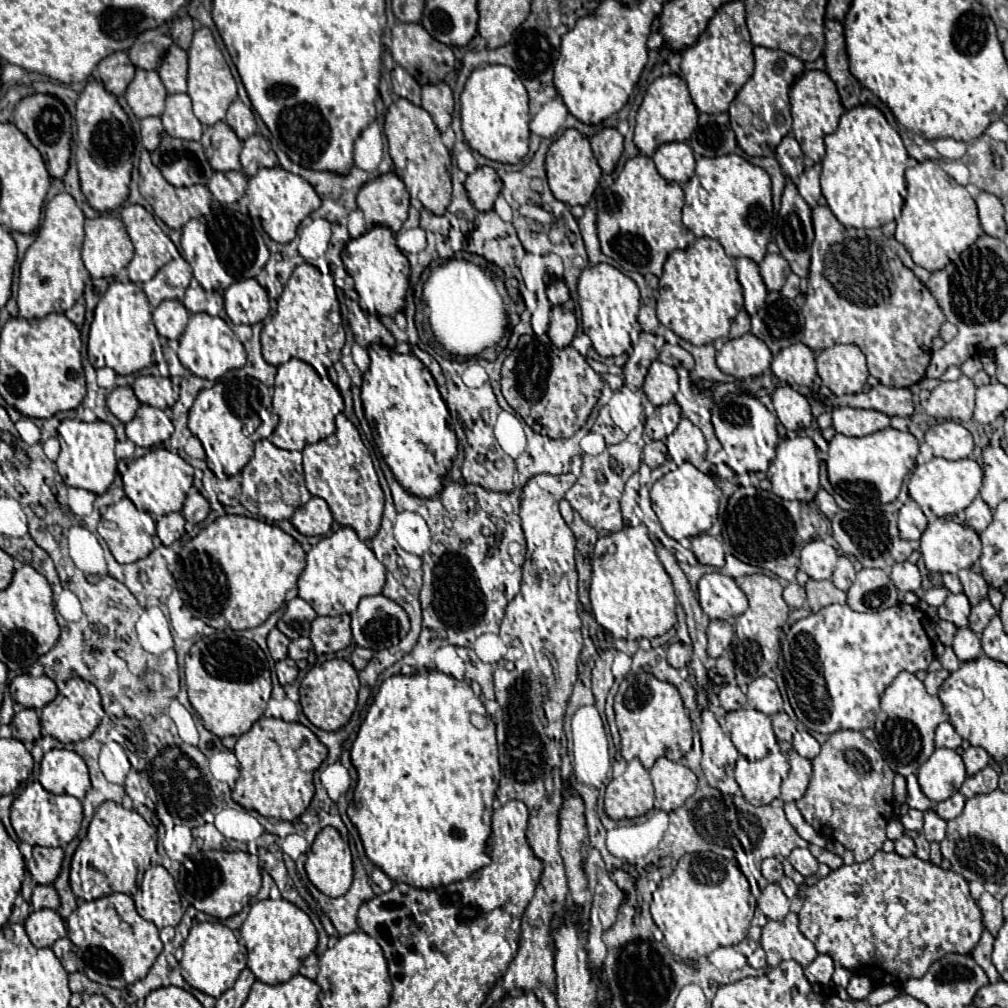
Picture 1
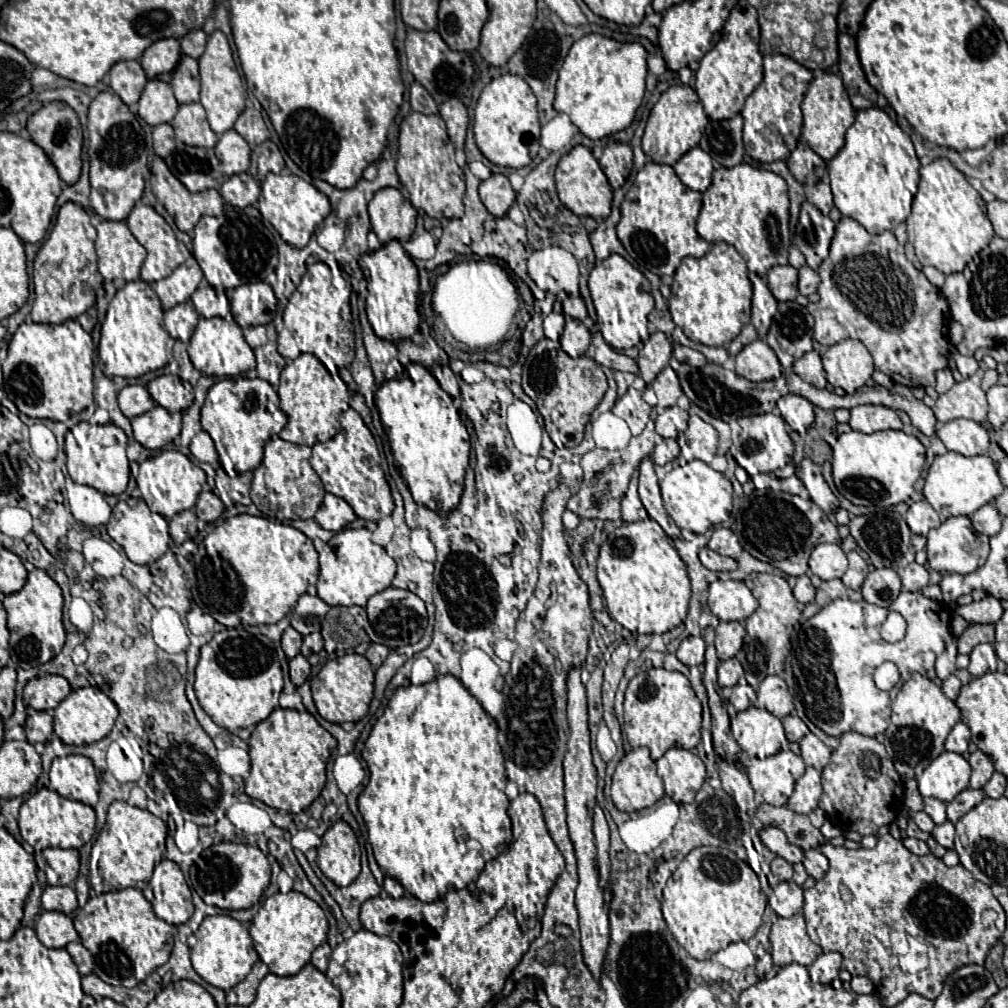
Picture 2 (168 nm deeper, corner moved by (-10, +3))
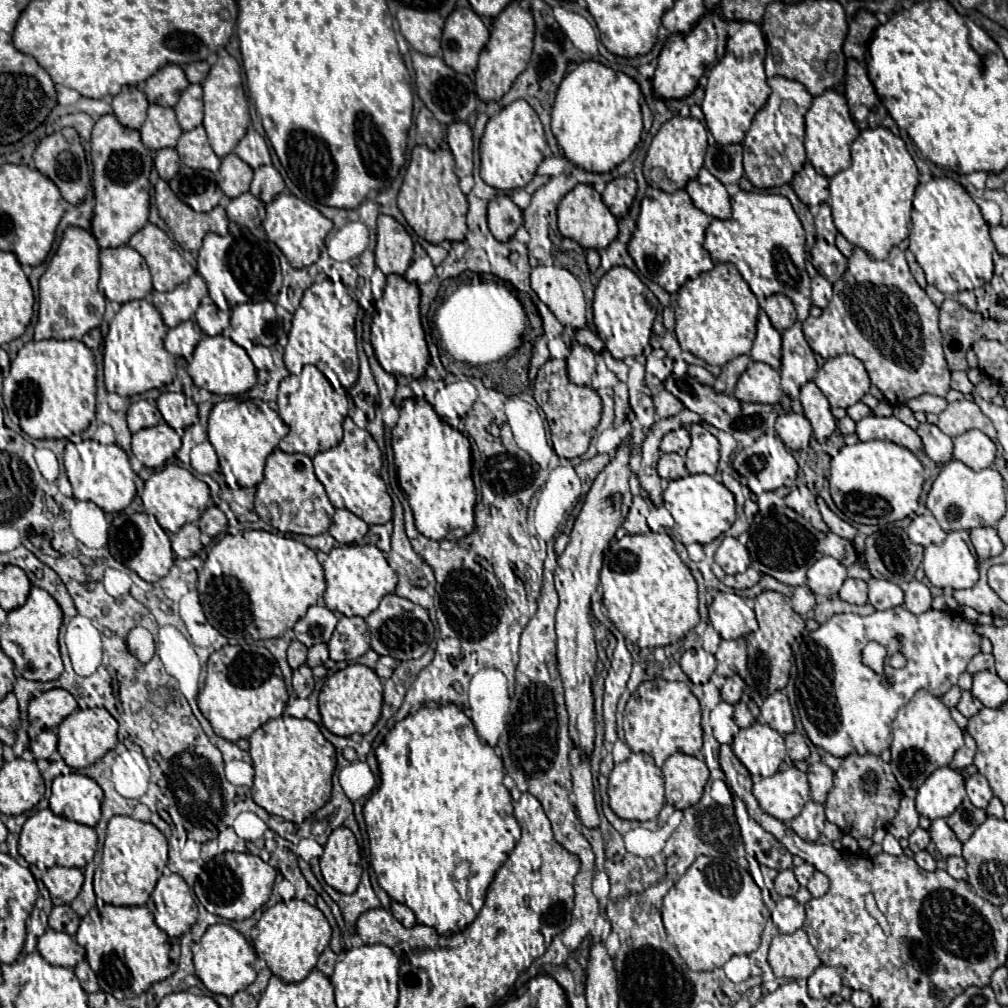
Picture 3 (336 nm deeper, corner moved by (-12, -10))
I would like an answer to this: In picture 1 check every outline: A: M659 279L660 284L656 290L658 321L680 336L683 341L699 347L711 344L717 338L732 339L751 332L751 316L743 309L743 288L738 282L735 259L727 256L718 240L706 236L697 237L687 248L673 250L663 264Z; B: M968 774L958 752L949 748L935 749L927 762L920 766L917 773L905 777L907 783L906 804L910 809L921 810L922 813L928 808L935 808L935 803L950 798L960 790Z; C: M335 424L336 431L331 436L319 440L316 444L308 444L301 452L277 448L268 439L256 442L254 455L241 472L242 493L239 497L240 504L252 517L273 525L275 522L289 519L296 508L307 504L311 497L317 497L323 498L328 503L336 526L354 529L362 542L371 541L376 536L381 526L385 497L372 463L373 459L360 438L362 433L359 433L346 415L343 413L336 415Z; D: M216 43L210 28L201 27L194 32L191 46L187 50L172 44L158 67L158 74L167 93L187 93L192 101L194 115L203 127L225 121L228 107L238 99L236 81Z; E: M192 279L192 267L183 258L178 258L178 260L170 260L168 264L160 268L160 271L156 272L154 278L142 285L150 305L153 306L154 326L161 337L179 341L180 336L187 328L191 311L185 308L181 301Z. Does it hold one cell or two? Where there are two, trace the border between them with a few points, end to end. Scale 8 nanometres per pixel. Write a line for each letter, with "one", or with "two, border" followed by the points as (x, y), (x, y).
A: two, border (742, 309), (731, 320), (728, 332), (729, 338)
B: two, border (916, 773), (917, 784), (920, 789), (935, 802)
C: two, border (301, 452), (304, 485), (311, 496)
D: two, border (187, 50), (187, 71), (187, 92)
E: two, border (180, 301), (178, 299), (164, 299), (153, 308)

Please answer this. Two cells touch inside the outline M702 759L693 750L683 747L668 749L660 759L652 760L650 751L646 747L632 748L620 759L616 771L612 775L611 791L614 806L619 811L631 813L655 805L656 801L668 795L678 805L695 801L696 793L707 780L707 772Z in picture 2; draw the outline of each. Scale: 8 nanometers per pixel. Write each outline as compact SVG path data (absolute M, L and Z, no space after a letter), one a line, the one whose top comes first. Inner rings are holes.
M675 746L655 762L666 796L678 805L695 801L696 793L707 780L705 764L696 752Z
M646 747L632 748L620 759L612 775L612 801L619 811L631 813L655 805L665 795L657 764Z

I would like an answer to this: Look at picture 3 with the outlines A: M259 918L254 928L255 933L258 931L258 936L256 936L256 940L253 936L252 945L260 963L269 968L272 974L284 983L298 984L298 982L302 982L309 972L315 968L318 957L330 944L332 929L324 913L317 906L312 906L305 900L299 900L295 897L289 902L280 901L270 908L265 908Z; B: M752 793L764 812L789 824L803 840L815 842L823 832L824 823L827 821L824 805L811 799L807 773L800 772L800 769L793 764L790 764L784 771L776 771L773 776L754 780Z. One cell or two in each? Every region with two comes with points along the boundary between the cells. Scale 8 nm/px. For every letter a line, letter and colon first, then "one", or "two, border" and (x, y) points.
A: one
B: two, border (810, 799), (799, 811), (788, 823)

